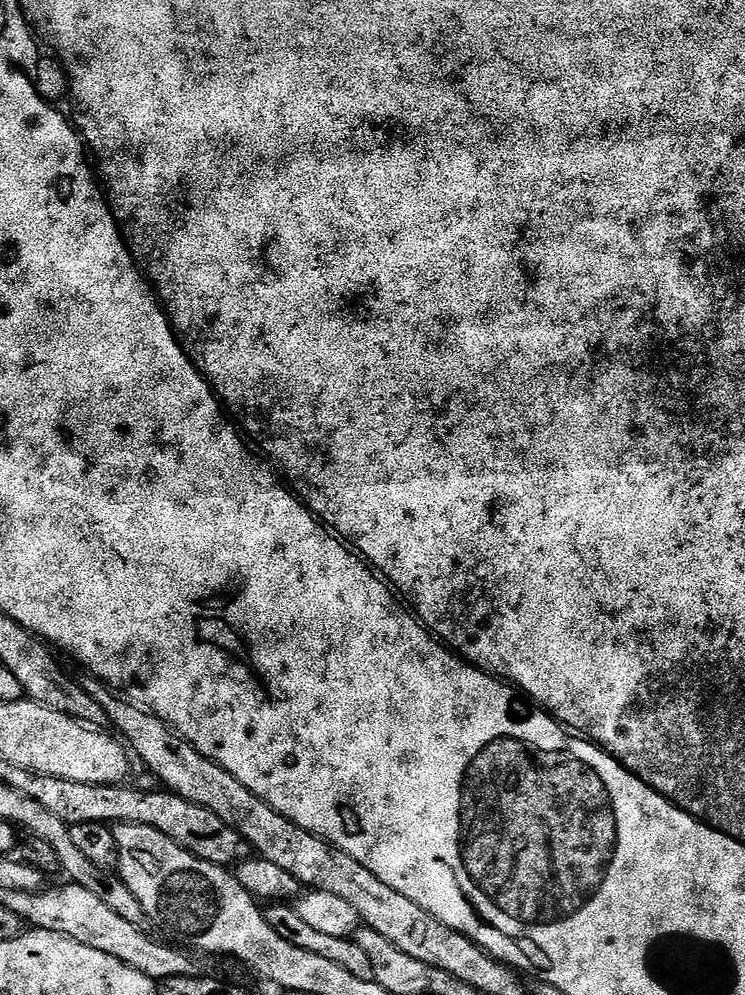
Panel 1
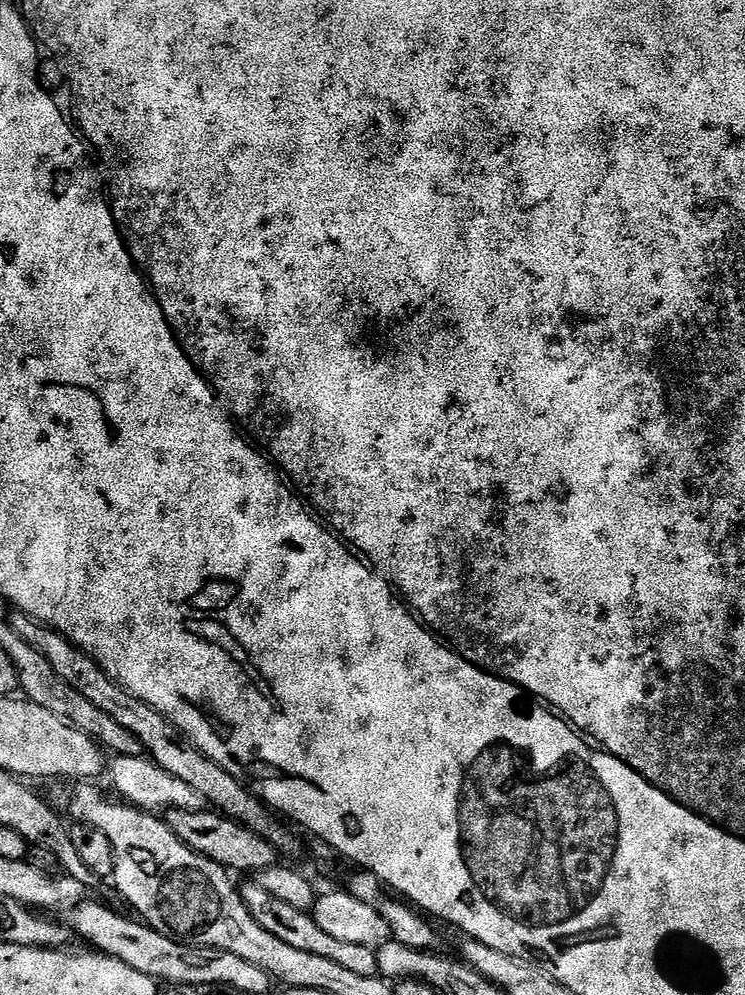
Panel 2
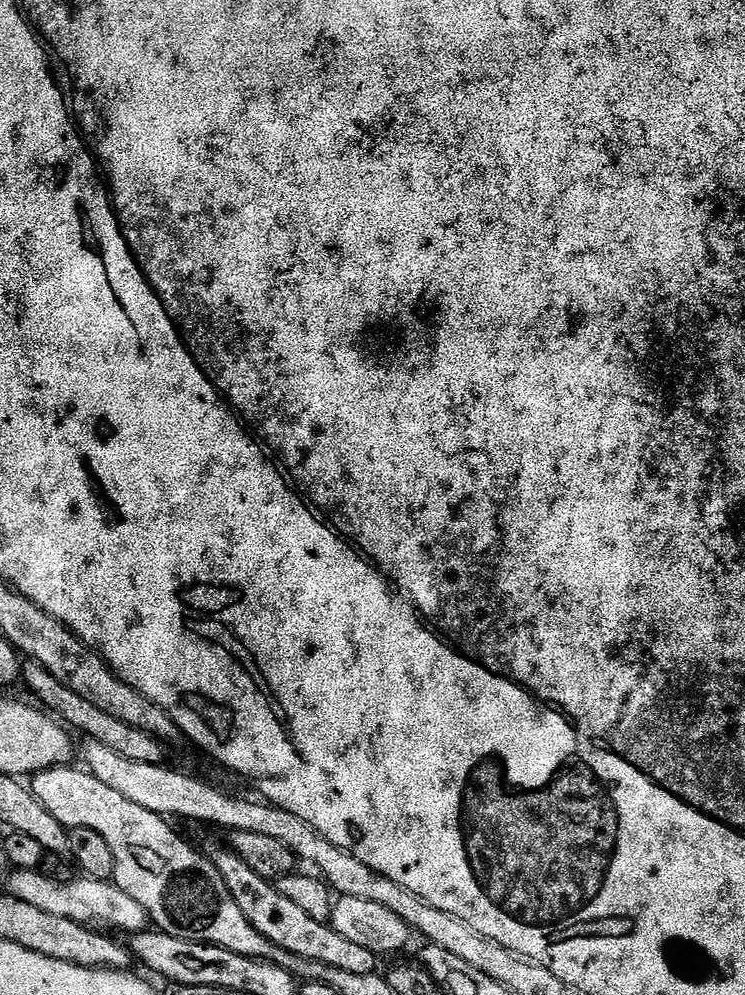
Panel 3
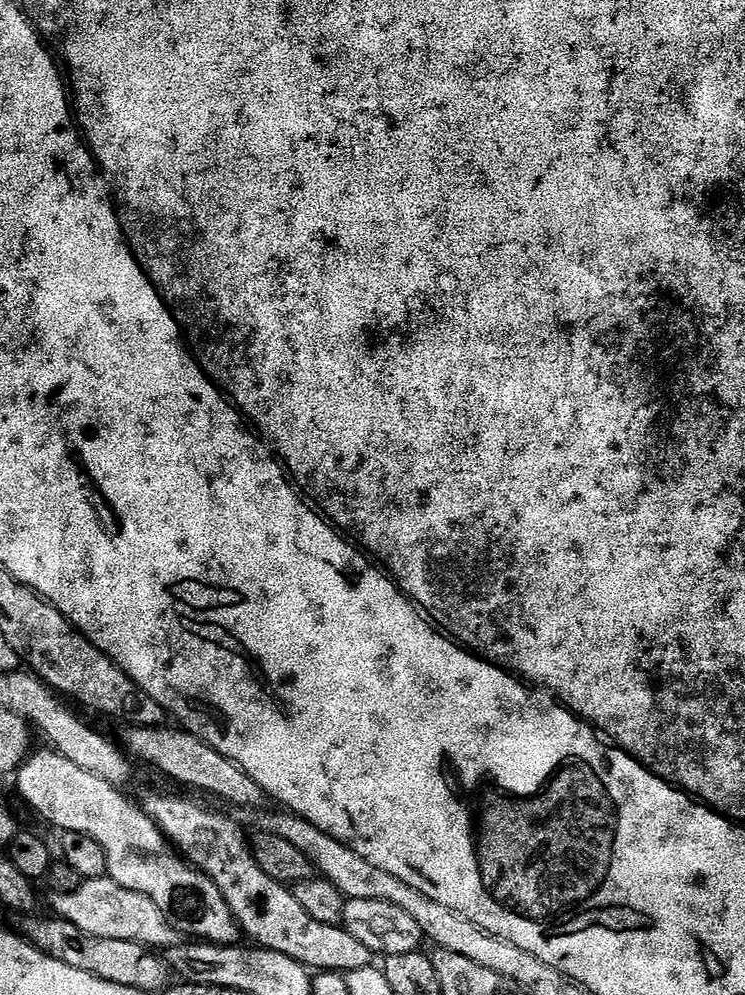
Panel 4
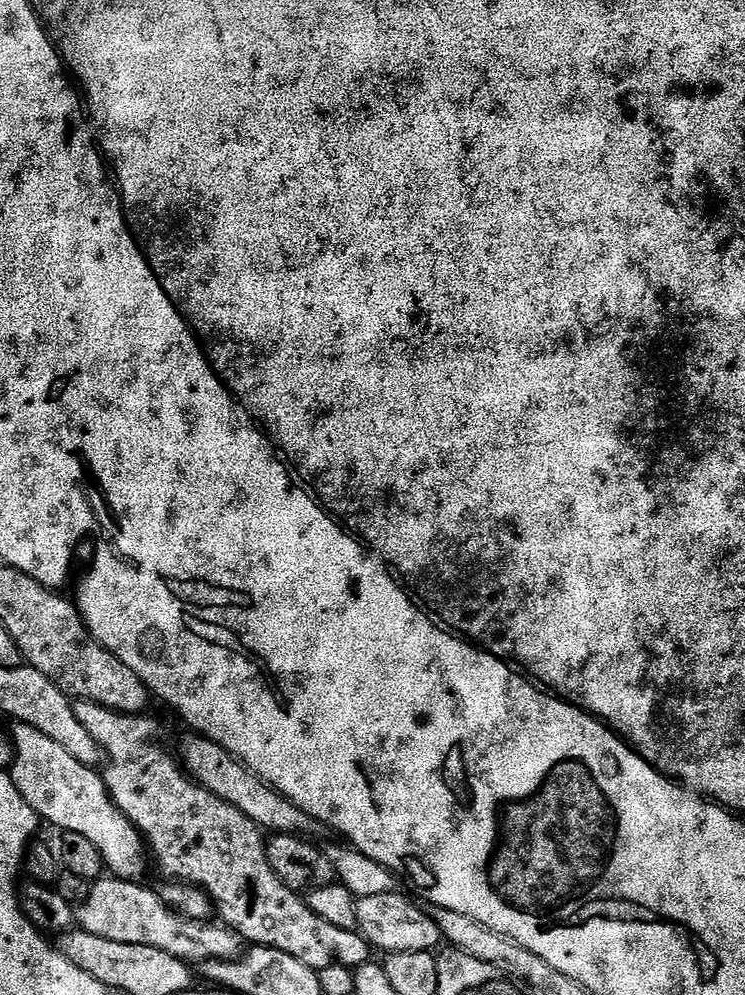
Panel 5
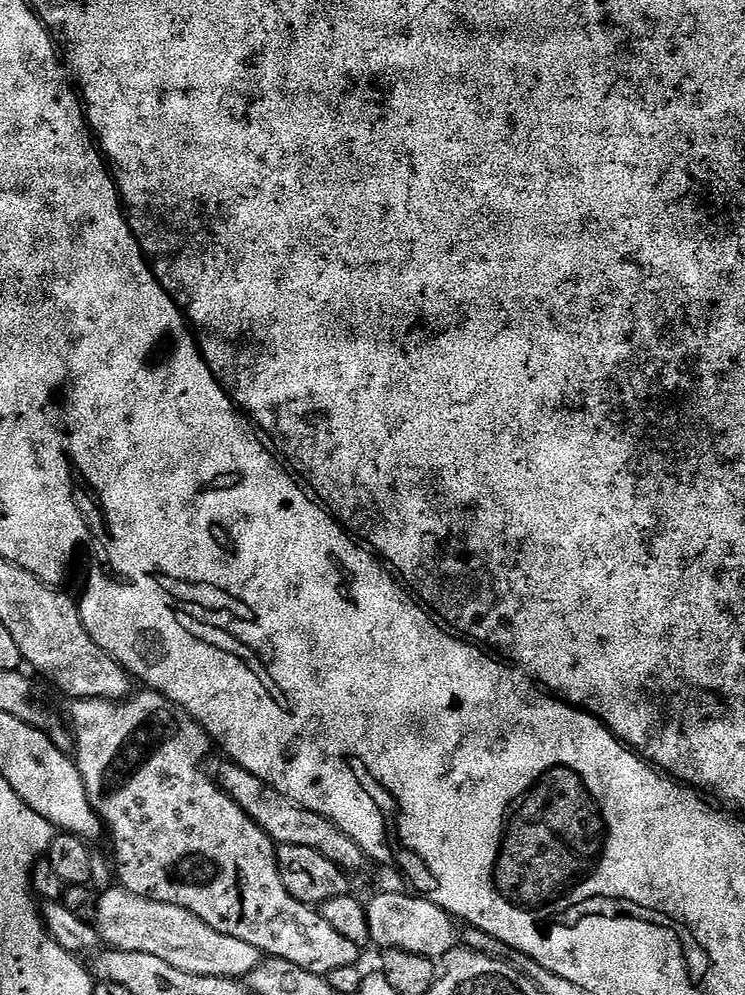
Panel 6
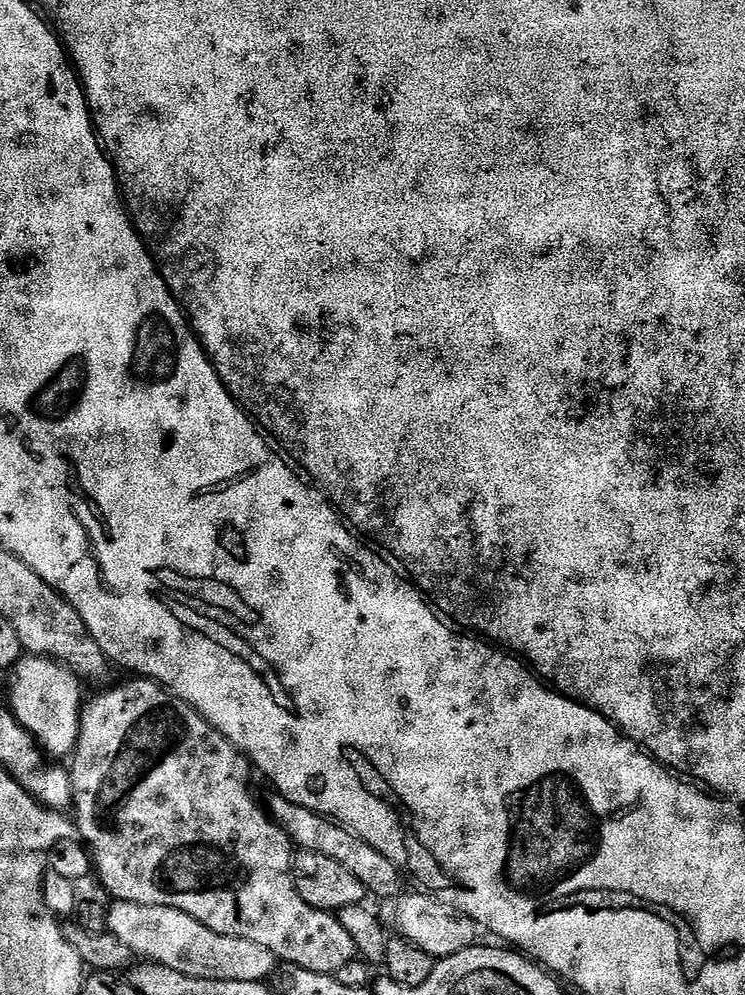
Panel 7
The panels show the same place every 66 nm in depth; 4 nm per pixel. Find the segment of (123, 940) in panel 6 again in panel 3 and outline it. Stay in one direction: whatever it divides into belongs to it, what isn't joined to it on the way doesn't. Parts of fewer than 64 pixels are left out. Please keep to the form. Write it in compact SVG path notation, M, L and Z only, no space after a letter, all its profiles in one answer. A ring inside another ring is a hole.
M21 868L9 871L7 895L18 898L22 902L30 902L30 906L36 907L37 910L46 910L46 914L58 914L58 918L70 918L79 924L99 926L113 933L131 934L143 932L149 927L150 921L146 910L142 910L142 906L134 902L134 898L130 898L130 894L126 894L126 890L119 888L115 882L87 878L68 881L51 880L42 873L43 871L40 870Z

